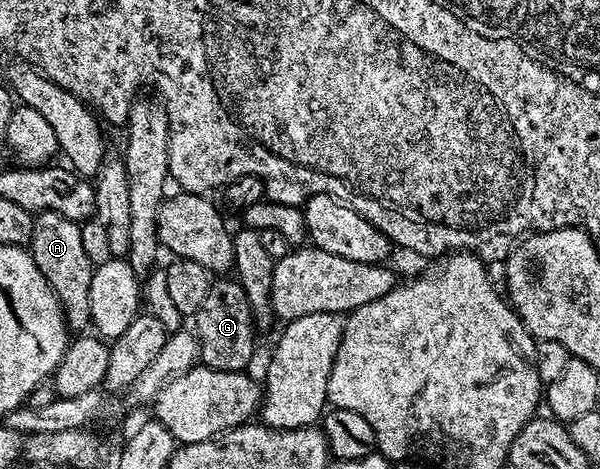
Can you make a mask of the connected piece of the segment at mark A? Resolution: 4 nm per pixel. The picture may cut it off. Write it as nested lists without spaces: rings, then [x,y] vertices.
[[[54,211],[35,214],[36,229],[32,233],[30,252],[34,263],[38,263],[38,271],[50,283],[64,310],[68,328],[73,334],[80,335],[92,324],[90,315],[90,279],[94,268],[92,261],[82,248],[81,222],[66,219],[66,215],[58,215]]]

